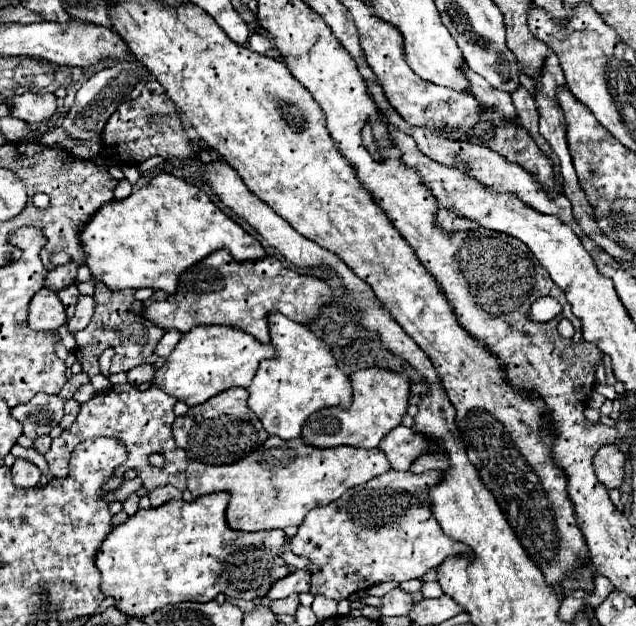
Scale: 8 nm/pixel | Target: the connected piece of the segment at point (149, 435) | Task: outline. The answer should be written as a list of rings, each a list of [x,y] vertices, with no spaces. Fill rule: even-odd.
[[[129,383],[121,385],[109,385],[107,389],[95,393],[87,403],[81,403],[81,411],[71,427],[67,427],[57,439],[53,439],[51,449],[45,453],[45,461],[49,463],[49,469],[55,477],[67,477],[69,469],[69,457],[75,445],[79,445],[85,439],[91,437],[113,437],[119,439],[127,447],[127,469],[137,471],[143,489],[153,491],[161,485],[173,485],[181,491],[185,491],[185,469],[187,469],[187,455],[175,445],[171,435],[171,423],[175,421],[173,407],[177,399],[167,395],[165,391],[151,385],[147,391],[139,391],[137,387]],[[161,453],[165,457],[165,467],[153,467],[149,463],[149,455]]]

